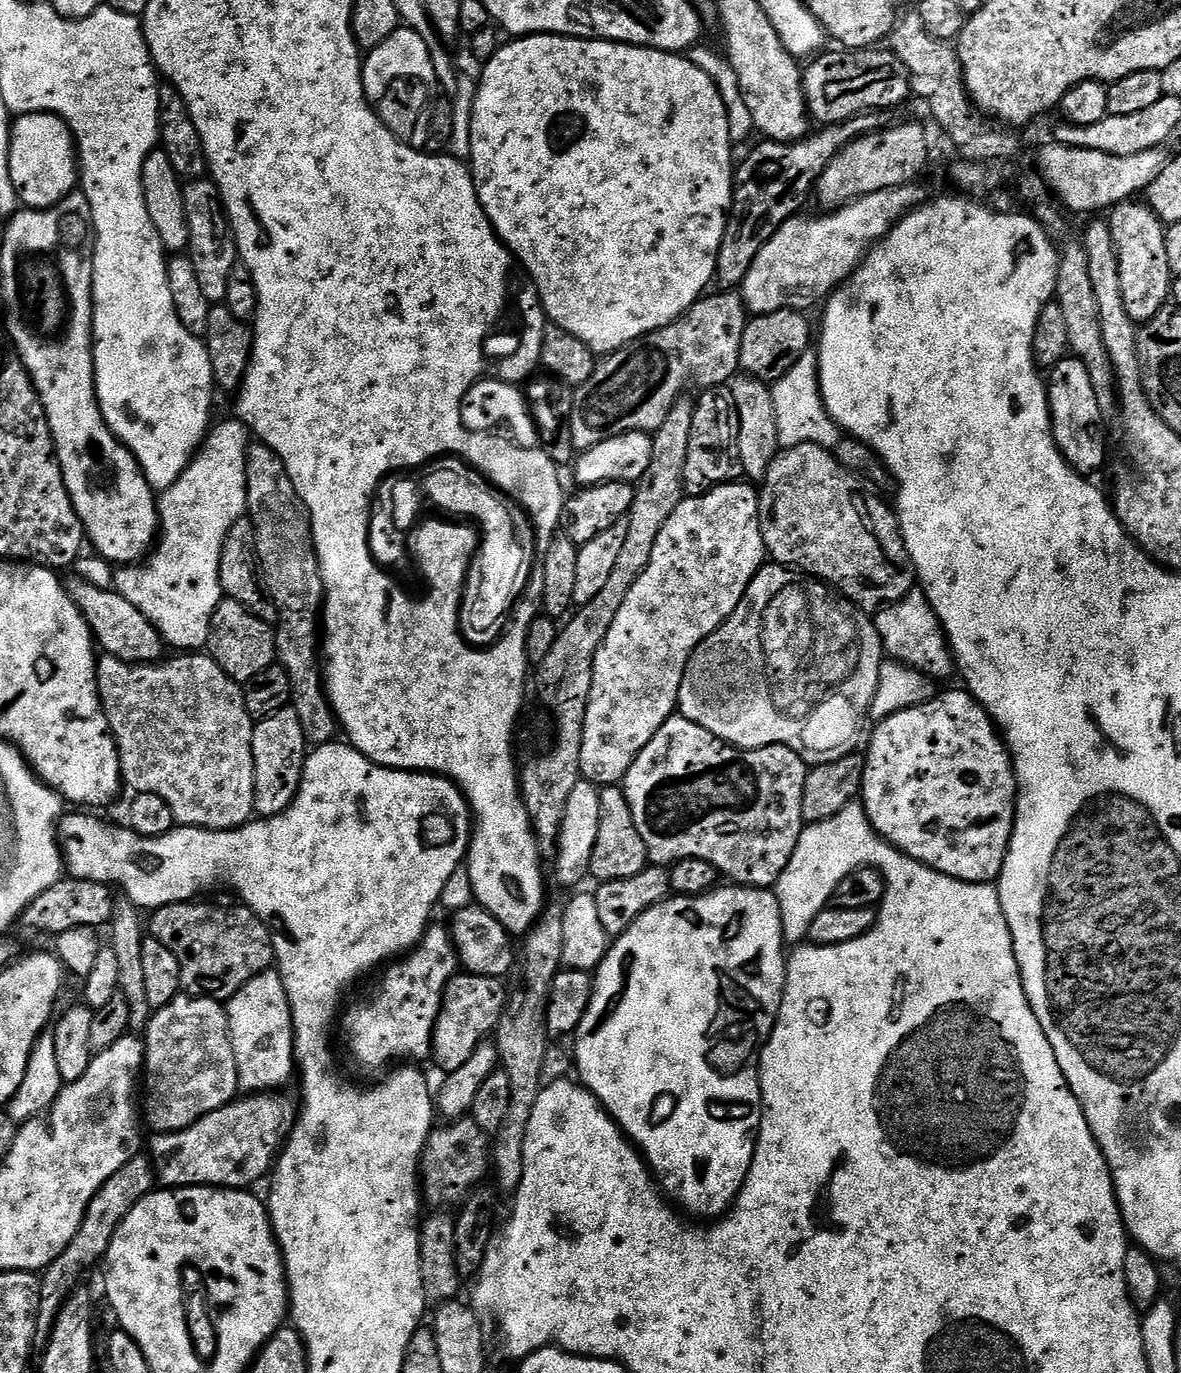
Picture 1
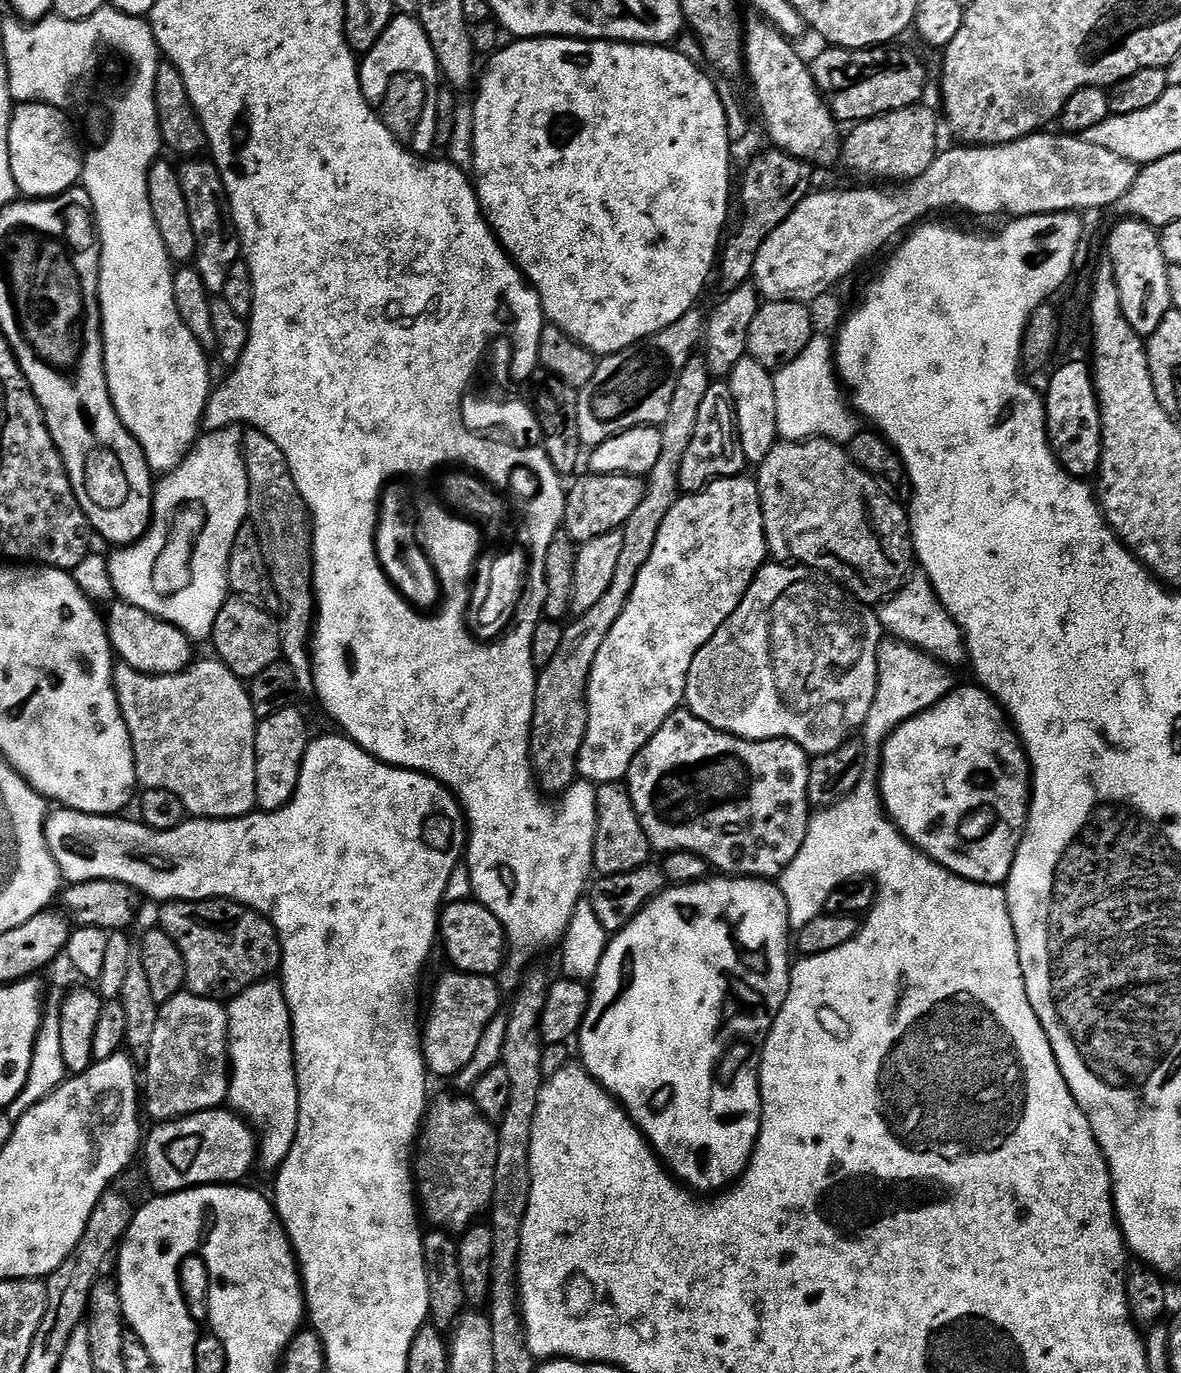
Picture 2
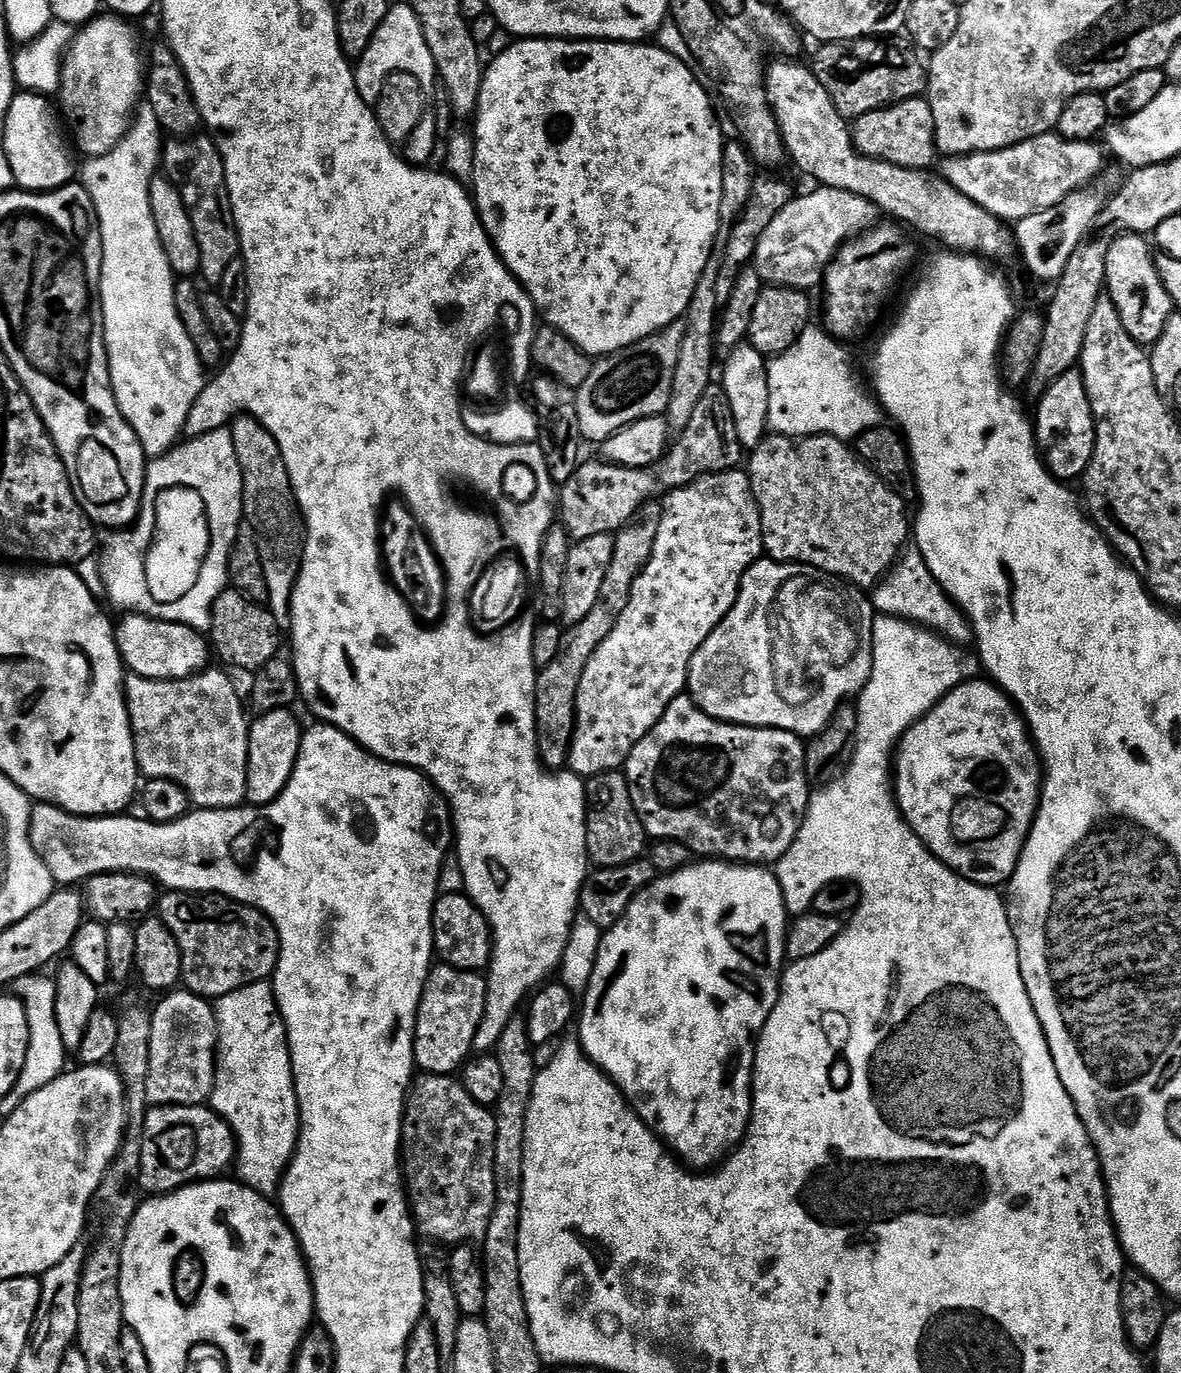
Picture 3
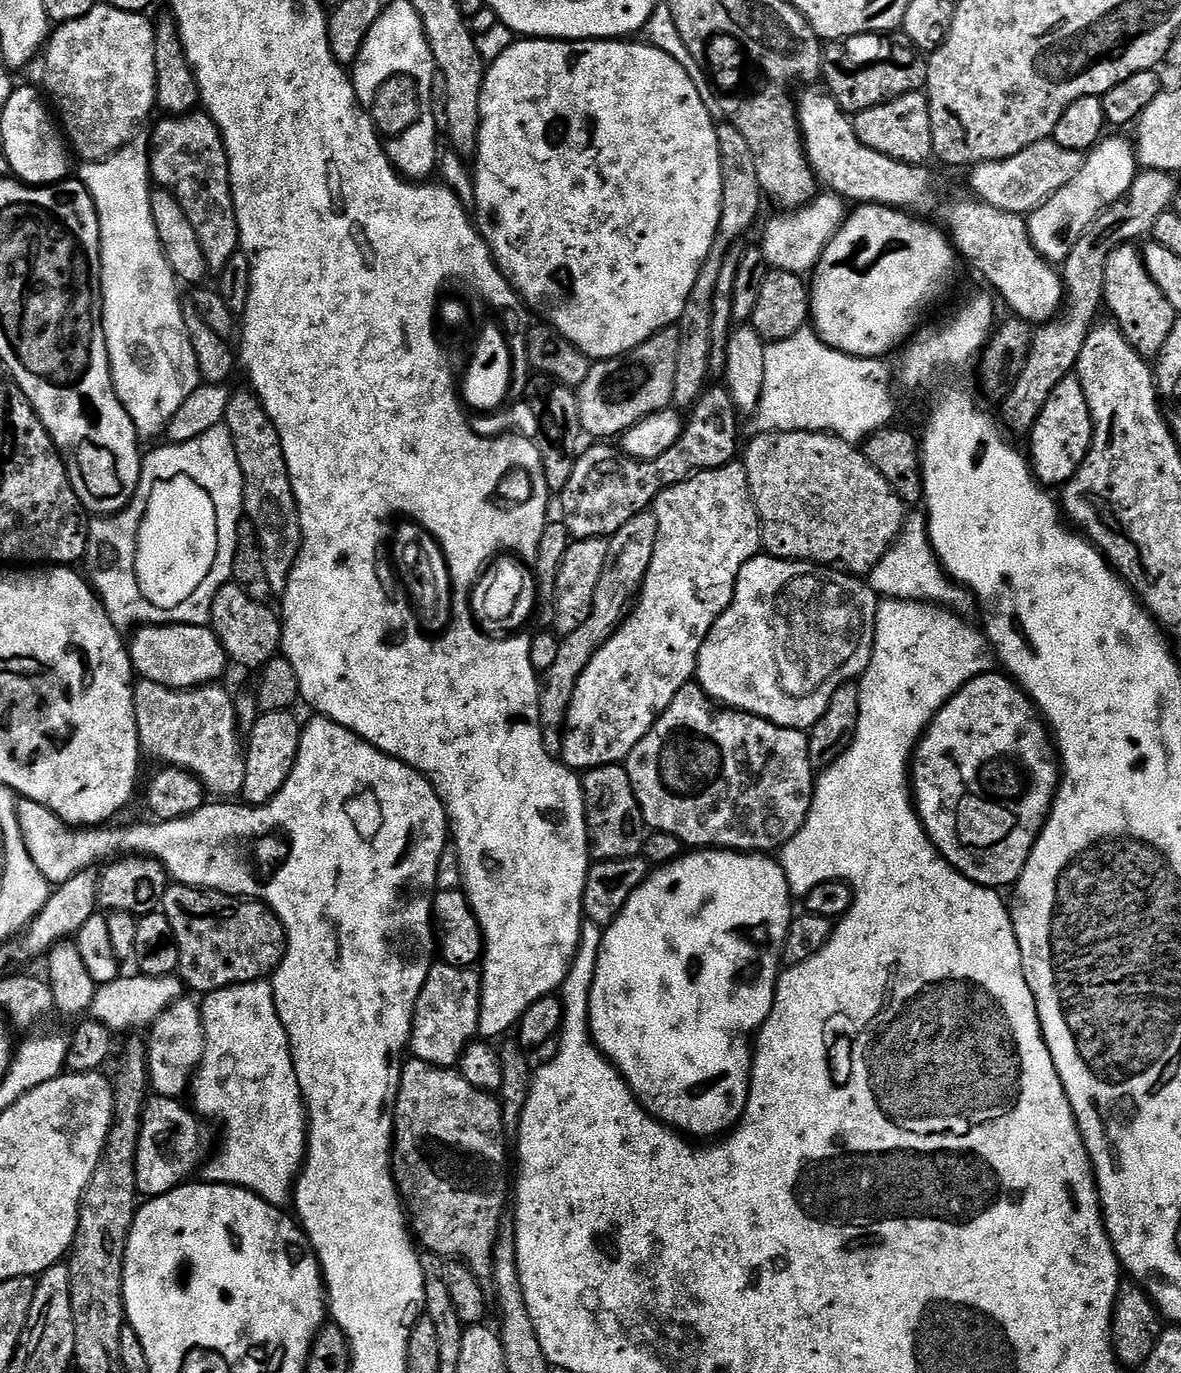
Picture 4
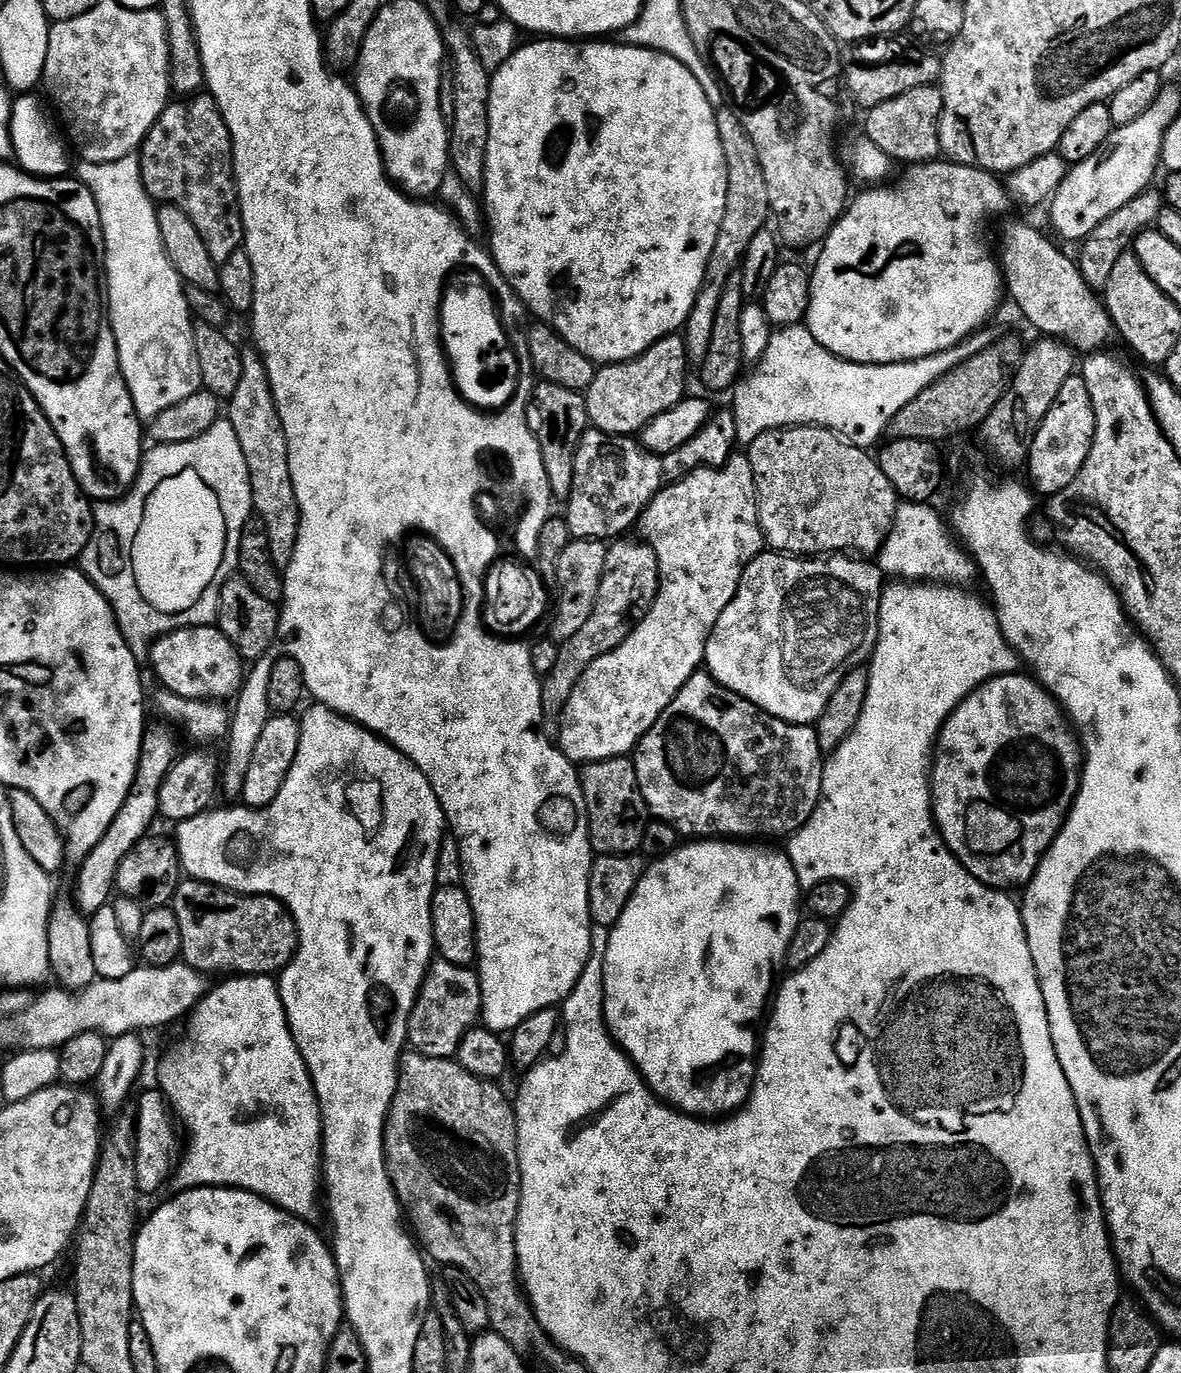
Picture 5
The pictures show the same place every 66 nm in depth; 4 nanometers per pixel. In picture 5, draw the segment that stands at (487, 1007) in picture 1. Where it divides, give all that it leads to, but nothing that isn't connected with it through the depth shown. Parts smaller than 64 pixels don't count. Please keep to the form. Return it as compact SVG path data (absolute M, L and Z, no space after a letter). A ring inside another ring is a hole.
M436 962L429 967L416 1004L408 1016L408 1039L417 1053L435 1060L455 1057L462 1038L477 1023L480 1011L480 978L471 967Z

